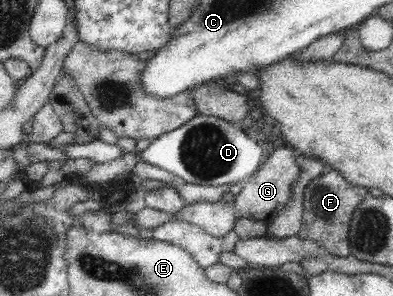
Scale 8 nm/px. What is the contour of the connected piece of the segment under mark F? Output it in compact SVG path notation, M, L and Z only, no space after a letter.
M332 169L327 174L312 179L303 193L302 227L297 233L300 239L316 242L325 251L338 257L351 255L348 231L354 209L368 196L368 188L352 185L345 177Z

